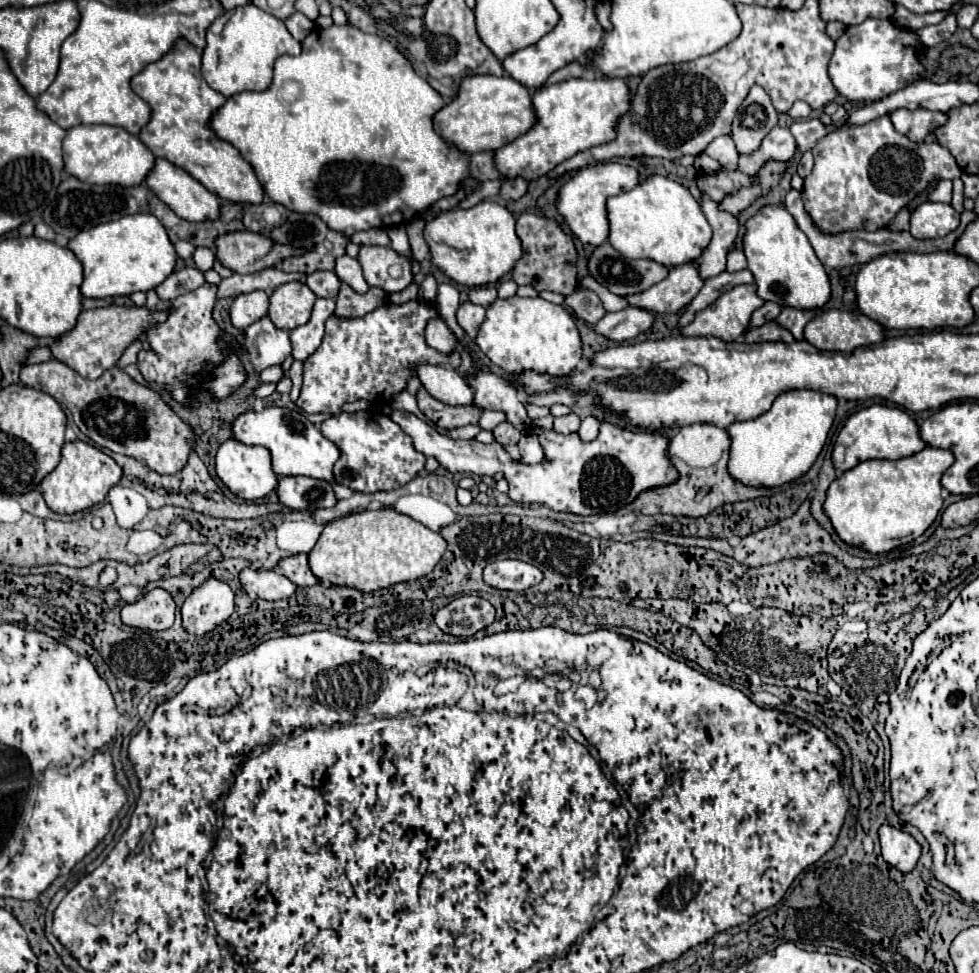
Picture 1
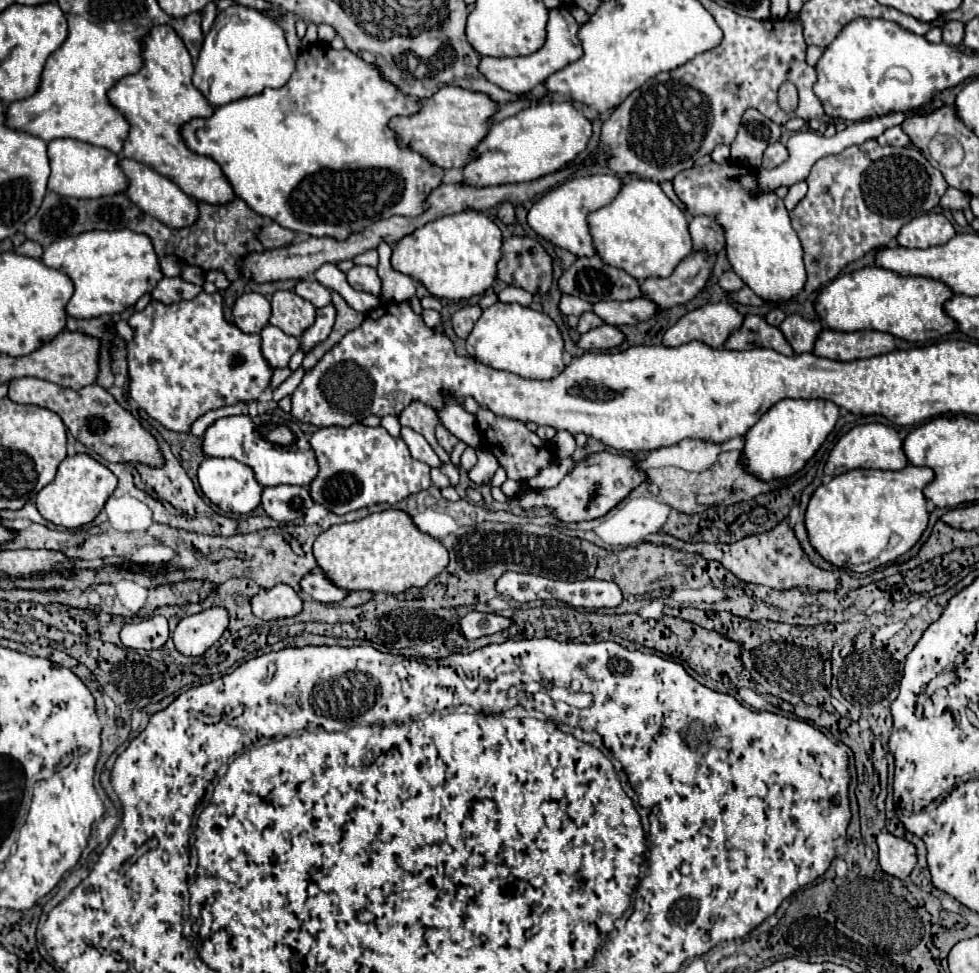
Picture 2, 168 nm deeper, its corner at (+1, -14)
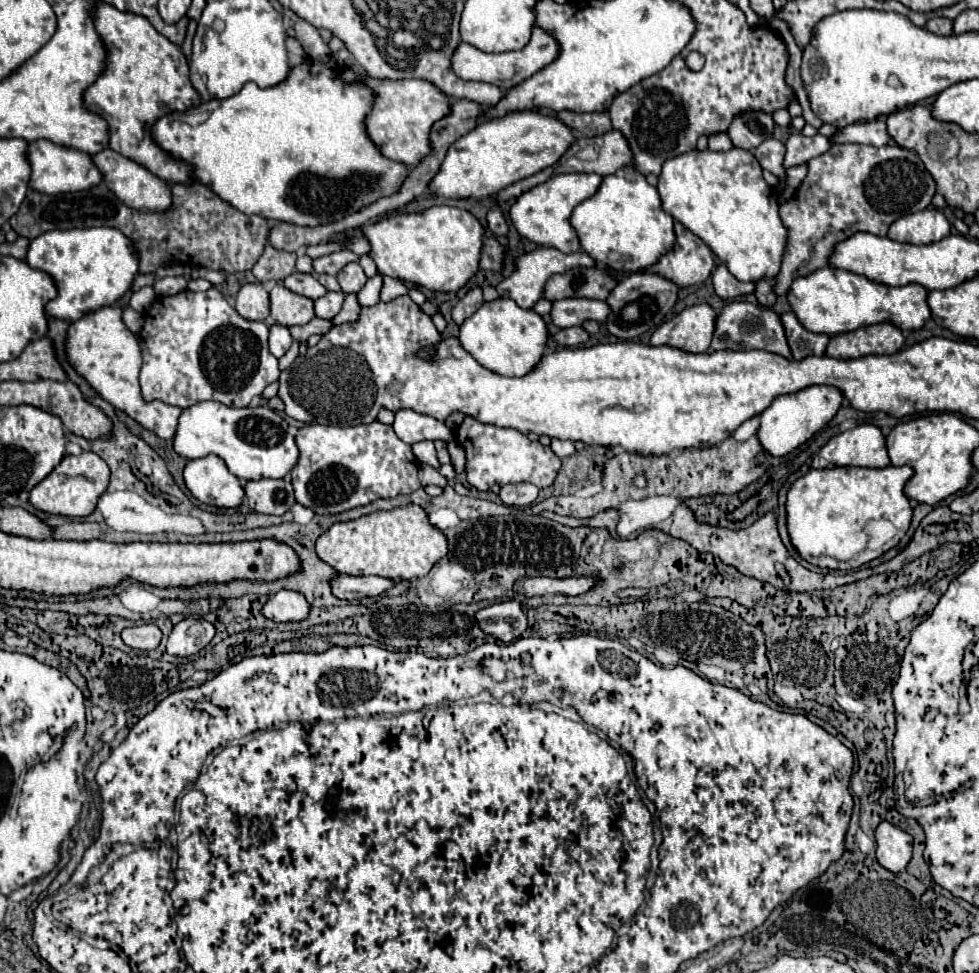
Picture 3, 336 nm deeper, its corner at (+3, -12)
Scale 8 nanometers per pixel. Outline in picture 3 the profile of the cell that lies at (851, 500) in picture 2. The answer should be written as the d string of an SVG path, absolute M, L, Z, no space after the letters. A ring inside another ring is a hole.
M887 466L887 468L825 468L825 470L809 470L803 478L799 478L789 494L787 494L787 530L791 536L793 546L797 552L811 564L819 568L831 568L831 570L857 570L863 564L879 558L887 550L899 544L899 540L909 530L911 518L913 518L913 506L911 500L905 494L905 484L913 478L911 466ZM887 518L897 526L897 536L889 540L879 550L867 550L869 536L865 534L865 524L869 520Z

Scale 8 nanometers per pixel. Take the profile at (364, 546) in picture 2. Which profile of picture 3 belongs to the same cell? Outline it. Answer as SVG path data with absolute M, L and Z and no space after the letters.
M417 504L399 506L387 512L373 512L351 522L337 522L317 538L317 556L339 574L381 576L413 580L427 576L429 570L447 556L447 538L429 524L427 514Z

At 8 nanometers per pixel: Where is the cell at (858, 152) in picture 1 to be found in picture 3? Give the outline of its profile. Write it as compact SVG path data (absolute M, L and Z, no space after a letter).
M833 144L825 154L807 162L807 176L795 194L779 206L783 224L789 228L789 240L783 256L781 274L773 292L785 296L795 278L803 278L829 266L835 246L857 232L887 236L889 226L907 214L931 206L937 192L935 180L921 158L903 146L887 144L881 148L865 144Z

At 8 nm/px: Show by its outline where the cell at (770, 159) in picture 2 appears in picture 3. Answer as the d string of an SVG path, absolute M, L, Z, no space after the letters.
M769 138L763 144L759 144L753 154L755 154L757 162L761 164L761 168L765 168L765 170L769 170L769 172L773 172L775 176L781 178L779 188L783 188L783 180L785 180L785 170L783 170L785 146L783 146L783 142L779 142L775 138Z

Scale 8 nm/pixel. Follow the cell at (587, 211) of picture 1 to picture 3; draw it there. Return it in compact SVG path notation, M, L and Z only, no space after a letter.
M559 174L559 176L553 176L547 182L535 186L533 190L519 196L517 202L513 204L509 216L511 216L517 232L535 244L553 246L561 252L581 250L579 238L577 238L569 218L571 218L573 208L579 202L591 198L599 190L601 182L603 182L603 178L599 174Z

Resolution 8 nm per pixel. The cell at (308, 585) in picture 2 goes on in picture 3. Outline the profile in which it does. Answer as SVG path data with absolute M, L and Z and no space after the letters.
M335 576L329 586L331 594L341 600L361 600L369 596L379 596L381 592L389 590L395 580L379 578L379 576Z

